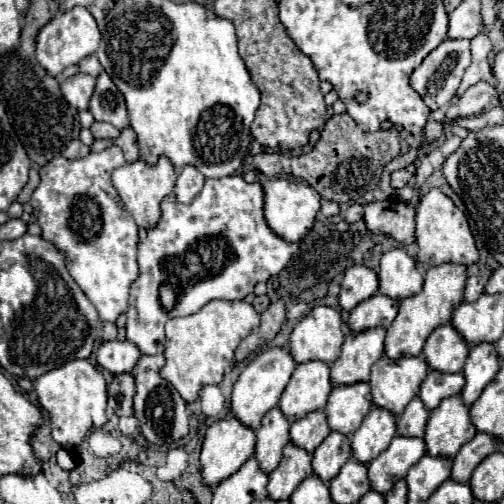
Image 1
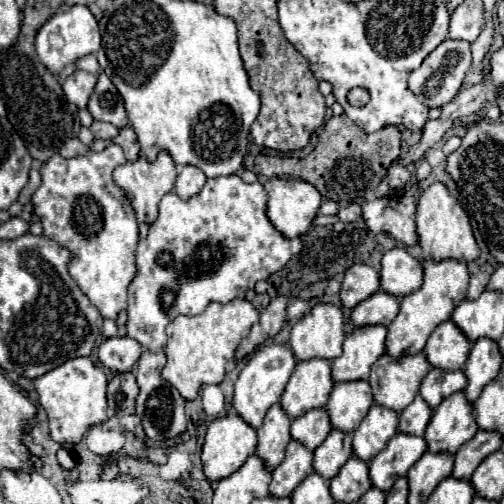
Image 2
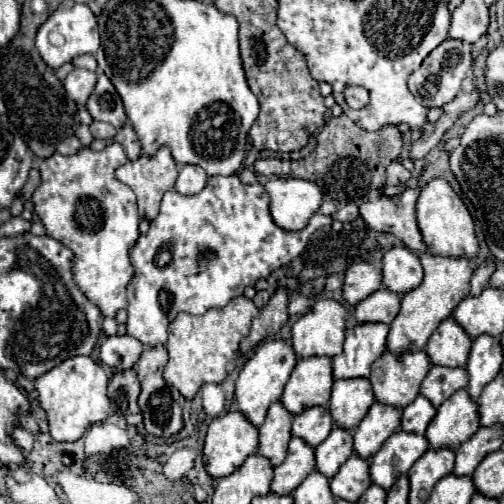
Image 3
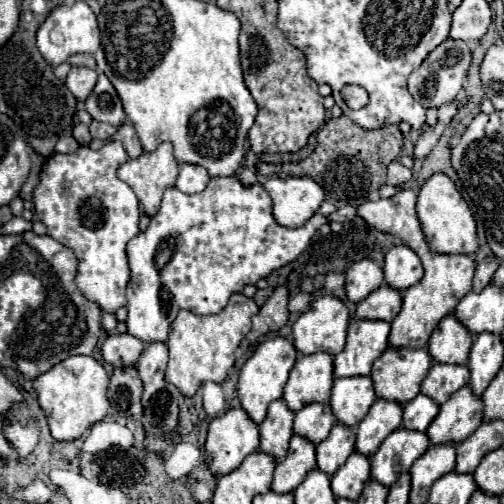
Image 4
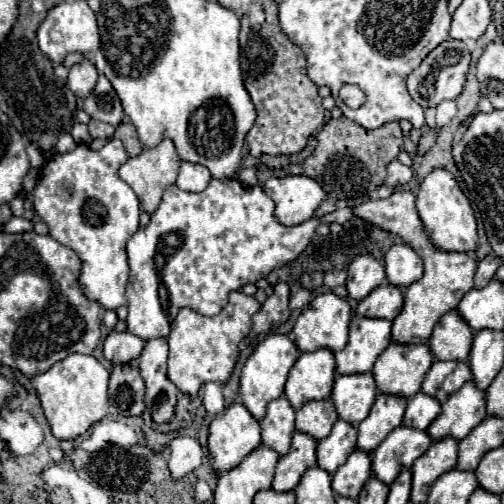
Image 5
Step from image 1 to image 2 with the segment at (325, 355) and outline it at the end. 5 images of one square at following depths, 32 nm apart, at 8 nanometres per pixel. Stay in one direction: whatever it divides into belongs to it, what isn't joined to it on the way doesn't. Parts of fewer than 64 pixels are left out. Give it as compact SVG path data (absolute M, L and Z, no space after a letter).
M318 302L302 320L292 326L290 348L296 360L334 360L342 352L344 312L330 302Z

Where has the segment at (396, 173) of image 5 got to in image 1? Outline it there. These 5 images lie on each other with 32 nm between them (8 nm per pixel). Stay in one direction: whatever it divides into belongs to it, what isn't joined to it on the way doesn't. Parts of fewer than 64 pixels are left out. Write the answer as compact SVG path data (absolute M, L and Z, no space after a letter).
M406 168L394 170L394 172L392 172L392 176L390 176L390 178L392 178L392 182L390 182L390 184L392 184L392 188L402 188L402 186L406 186L406 182L410 180L410 176L412 176L412 174L410 174Z

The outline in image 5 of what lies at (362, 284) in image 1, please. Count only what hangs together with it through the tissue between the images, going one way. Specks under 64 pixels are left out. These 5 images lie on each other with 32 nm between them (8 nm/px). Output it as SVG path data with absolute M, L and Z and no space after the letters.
M372 254L356 256L348 266L348 280L346 280L348 296L354 300L362 300L384 280L386 280L386 270L384 264L378 262L378 258L374 258Z

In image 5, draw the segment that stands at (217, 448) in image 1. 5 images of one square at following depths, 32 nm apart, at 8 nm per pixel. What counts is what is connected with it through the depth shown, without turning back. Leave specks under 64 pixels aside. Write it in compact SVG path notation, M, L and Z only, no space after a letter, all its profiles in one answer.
M240 402L212 420L208 436L210 462L216 472L224 472L240 464L262 442L260 422Z

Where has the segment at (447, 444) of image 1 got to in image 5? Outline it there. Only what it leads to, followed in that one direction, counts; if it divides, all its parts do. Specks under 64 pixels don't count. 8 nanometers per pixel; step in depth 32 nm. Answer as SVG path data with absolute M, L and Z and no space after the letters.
M470 380L460 390L450 394L450 398L442 404L442 414L430 424L428 434L436 440L436 436L444 436L444 432L452 432L452 436L460 436L462 440L484 418L486 392Z

